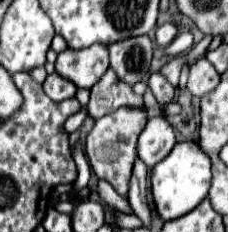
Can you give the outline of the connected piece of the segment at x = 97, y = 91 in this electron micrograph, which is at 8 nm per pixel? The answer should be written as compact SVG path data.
M108 69L100 81L90 89L88 115L95 120L116 111L122 105L142 105L142 97L134 95L130 85L118 81L116 73Z

